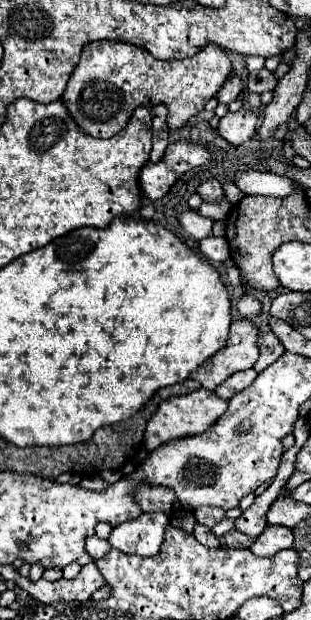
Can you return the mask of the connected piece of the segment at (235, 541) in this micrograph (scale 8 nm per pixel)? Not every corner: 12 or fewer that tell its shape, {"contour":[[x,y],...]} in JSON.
{"contour":[[236,531],[224,533],[220,545],[248,549],[256,539]]}

